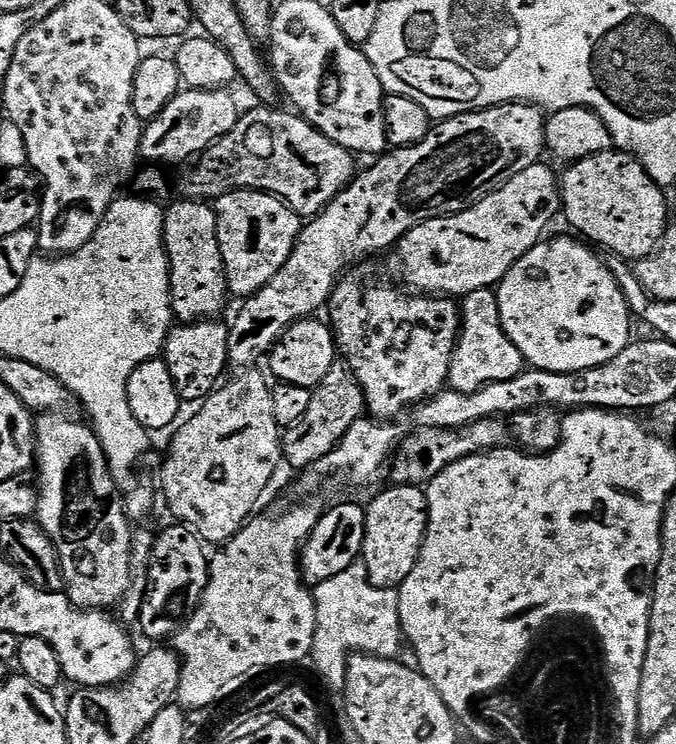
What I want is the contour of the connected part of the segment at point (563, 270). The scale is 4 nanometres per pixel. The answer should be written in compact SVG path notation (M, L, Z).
M560 236L557 240L548 238L535 244L495 289L502 326L532 368L547 372L577 372L603 366L610 362L610 358L618 358L618 354L622 354L633 339L634 317L628 311L628 303L618 282L607 263L599 260L587 243L576 240Z

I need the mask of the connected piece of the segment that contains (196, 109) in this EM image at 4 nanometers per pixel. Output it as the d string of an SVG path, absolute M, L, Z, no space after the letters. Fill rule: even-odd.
M181 90L170 102L170 106L158 114L158 118L144 124L144 133L140 139L141 157L152 166L184 166L193 158L199 157L211 144L230 134L230 130L234 130L241 118L242 108L236 105L236 100L230 93L228 90Z

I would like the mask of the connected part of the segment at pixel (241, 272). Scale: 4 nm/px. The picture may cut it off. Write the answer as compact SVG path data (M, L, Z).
M249 188L219 196L214 201L214 207L218 222L218 246L222 250L229 293L233 297L240 296L239 298L258 294L258 290L262 290L262 286L266 286L266 282L270 282L270 278L274 278L274 274L278 274L278 270L286 266L286 258L290 258L296 240L300 236L301 217L277 196L271 196L268 192L252 192Z

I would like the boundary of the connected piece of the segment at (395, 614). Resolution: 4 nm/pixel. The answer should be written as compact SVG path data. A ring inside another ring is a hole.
M363 562L346 566L342 574L334 574L334 578L315 585L314 595L318 618L310 660L316 663L317 674L330 687L343 689L348 658L353 654L381 656L387 660L401 655L400 593L395 588L374 586Z

